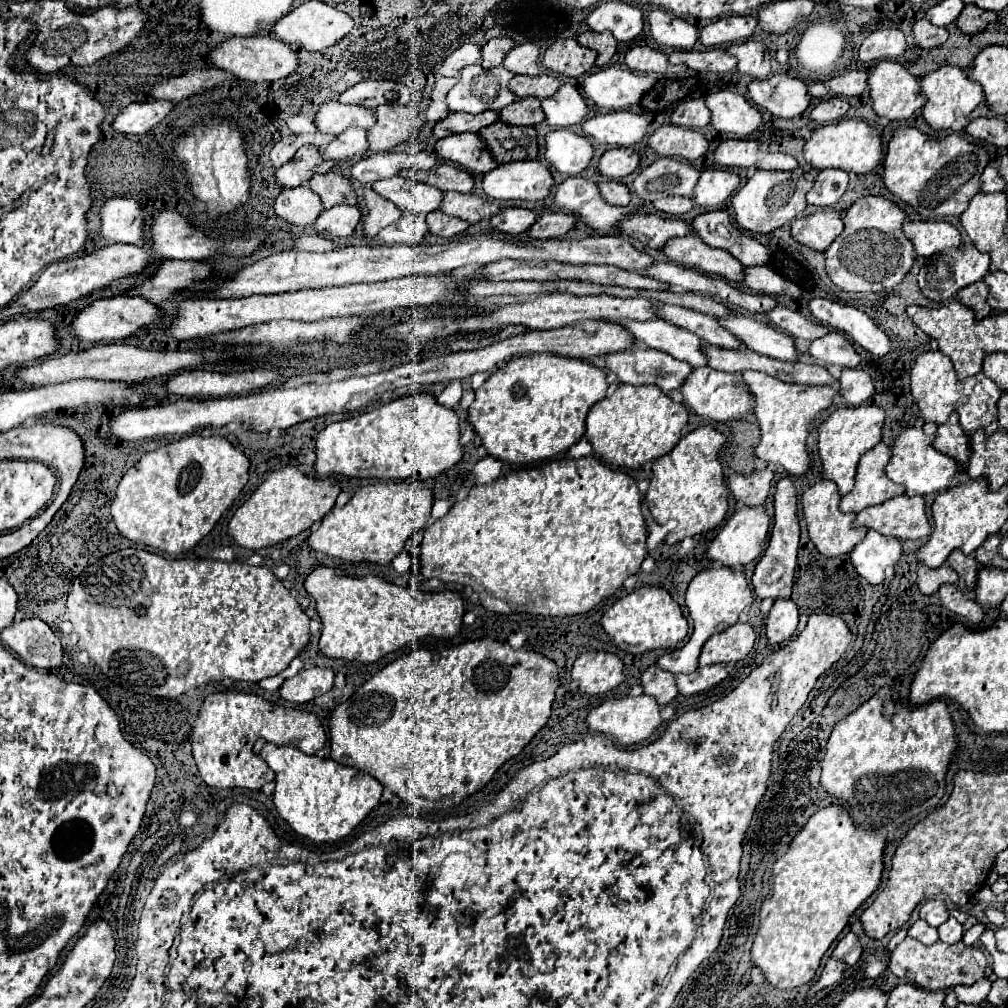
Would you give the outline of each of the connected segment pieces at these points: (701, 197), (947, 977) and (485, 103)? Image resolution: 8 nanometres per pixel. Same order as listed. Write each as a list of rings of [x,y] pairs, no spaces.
[[[726,169],[704,171],[696,185],[694,201],[704,209],[722,207],[726,199],[738,189],[738,183],[740,183],[740,177],[734,171],[726,171]]]
[[[906,937],[890,955],[890,965],[888,969],[908,981],[914,983],[926,991],[950,991],[956,985],[972,985],[978,979],[984,977],[984,969],[986,969],[986,955],[978,945],[970,945],[966,947],[962,941],[948,945],[944,941],[936,941],[932,945],[922,945],[916,939]]]
[[[468,65],[460,73],[460,83],[448,93],[448,107],[452,111],[482,113],[488,109],[500,111],[518,97],[508,89],[512,71],[498,65],[484,69],[482,65]]]

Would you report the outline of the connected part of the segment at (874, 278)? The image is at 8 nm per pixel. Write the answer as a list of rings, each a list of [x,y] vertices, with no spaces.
[[[860,197],[844,213],[844,233],[824,251],[826,273],[834,285],[850,293],[876,293],[898,285],[916,259],[912,243],[902,233],[906,213],[884,197]]]

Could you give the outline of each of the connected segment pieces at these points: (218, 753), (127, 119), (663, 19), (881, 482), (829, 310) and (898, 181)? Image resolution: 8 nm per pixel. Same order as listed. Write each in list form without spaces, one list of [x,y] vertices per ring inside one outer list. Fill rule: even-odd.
[[[234,691],[214,693],[204,699],[192,735],[192,755],[202,781],[216,789],[228,787],[262,789],[266,783],[270,783],[272,781],[270,767],[262,757],[254,755],[252,751],[254,743],[260,737],[266,739],[268,743],[298,747],[308,755],[314,755],[326,743],[326,733],[318,723],[316,715],[312,713],[282,707],[258,695]]]
[[[146,101],[146,103],[132,103],[122,109],[122,113],[114,119],[112,127],[122,133],[132,135],[146,135],[152,127],[156,127],[170,111],[174,109],[168,101]]]
[[[656,9],[648,15],[652,37],[662,47],[674,47],[674,49],[692,49],[698,41],[698,27],[694,23],[688,23],[686,19],[680,19],[668,11]]]
[[[878,443],[874,449],[864,453],[864,457],[858,461],[854,489],[842,497],[840,511],[860,513],[866,507],[880,505],[904,493],[904,487],[896,485],[884,475],[884,467],[890,455],[892,447],[886,443]]]
[[[826,299],[810,301],[810,313],[826,327],[848,333],[858,345],[870,351],[874,357],[884,357],[890,351],[890,339],[880,331],[872,319],[856,307],[840,305]]]
[[[914,127],[896,129],[884,157],[884,185],[892,195],[910,205],[928,219],[962,215],[968,201],[980,191],[980,175],[988,165],[988,153],[980,145],[972,145],[960,135],[934,139]]]

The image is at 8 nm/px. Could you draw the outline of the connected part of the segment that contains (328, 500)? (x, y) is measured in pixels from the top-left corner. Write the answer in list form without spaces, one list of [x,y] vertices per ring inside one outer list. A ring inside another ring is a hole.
[[[284,467],[266,477],[266,481],[252,493],[252,497],[236,509],[228,523],[230,539],[246,549],[262,549],[290,539],[314,523],[334,507],[340,485],[336,479],[310,479],[296,467]]]

